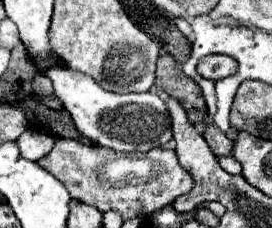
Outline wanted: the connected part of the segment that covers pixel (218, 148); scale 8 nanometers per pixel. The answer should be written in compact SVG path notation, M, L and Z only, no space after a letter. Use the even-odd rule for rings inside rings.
M207 124L203 136L207 138L207 144L211 146L211 150L213 150L215 156L231 156L233 142L225 134L221 134L221 130L217 130L217 126Z

